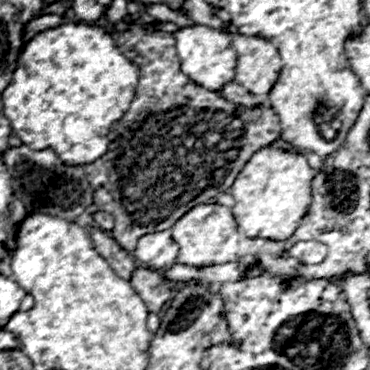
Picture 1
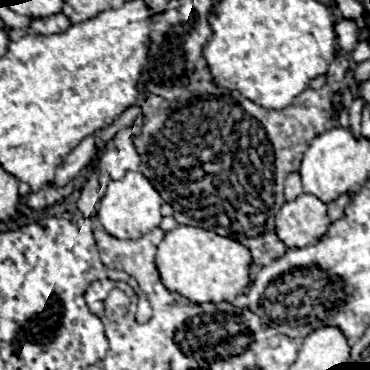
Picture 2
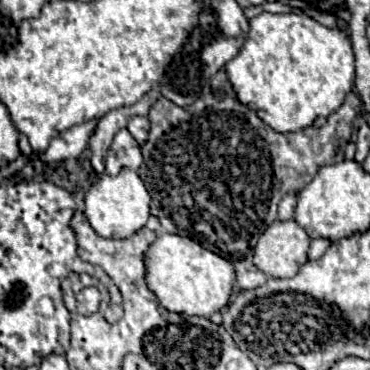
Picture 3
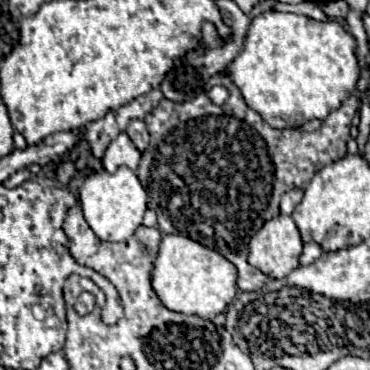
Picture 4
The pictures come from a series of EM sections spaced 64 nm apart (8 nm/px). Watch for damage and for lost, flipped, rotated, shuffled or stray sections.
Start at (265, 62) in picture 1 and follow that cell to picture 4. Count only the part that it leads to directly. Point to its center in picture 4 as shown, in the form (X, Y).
(276, 250)

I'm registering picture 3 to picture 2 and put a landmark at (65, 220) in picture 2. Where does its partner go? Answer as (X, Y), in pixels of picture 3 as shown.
(65, 189)

